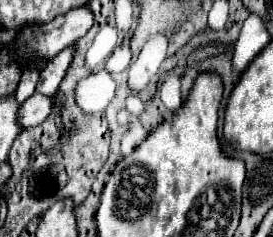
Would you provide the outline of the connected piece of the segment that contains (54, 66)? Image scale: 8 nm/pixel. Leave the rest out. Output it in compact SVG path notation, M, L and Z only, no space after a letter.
M67 47L65 51L61 51L57 57L53 57L41 71L41 79L37 83L37 91L43 93L43 95L49 95L53 97L73 61L73 47Z

